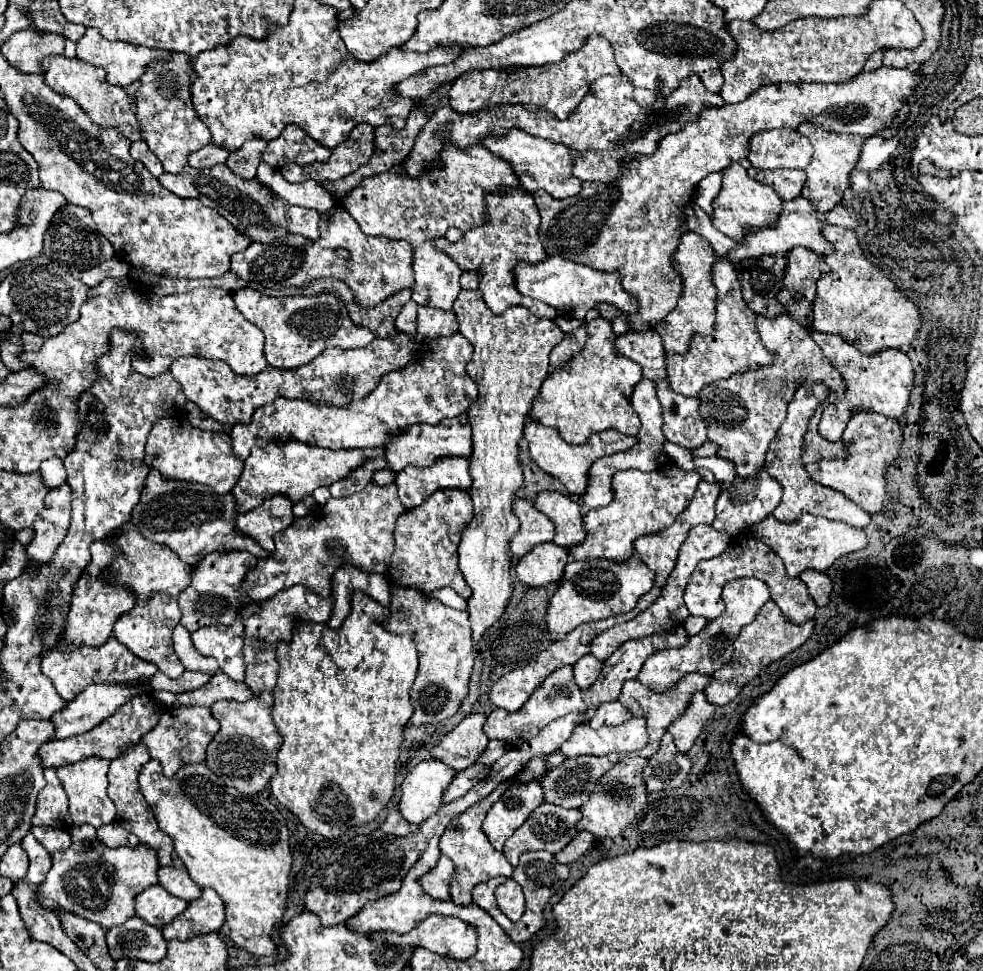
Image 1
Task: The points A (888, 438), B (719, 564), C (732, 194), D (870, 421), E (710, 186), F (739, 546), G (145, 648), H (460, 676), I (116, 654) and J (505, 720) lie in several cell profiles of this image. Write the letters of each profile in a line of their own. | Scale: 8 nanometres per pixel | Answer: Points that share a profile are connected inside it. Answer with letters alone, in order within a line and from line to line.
A D
B F
C
E
G
H
I
J

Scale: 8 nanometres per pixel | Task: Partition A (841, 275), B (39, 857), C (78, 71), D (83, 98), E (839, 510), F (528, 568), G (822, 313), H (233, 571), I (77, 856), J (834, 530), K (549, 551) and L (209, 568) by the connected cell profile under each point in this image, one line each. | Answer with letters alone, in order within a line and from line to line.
A G
B
C D
E
F K
H L
I
J

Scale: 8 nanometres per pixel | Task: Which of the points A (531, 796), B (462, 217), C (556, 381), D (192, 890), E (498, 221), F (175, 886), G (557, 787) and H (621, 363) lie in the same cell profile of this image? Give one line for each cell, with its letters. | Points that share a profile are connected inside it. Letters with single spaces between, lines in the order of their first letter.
A
B
C H
D F
E
G

